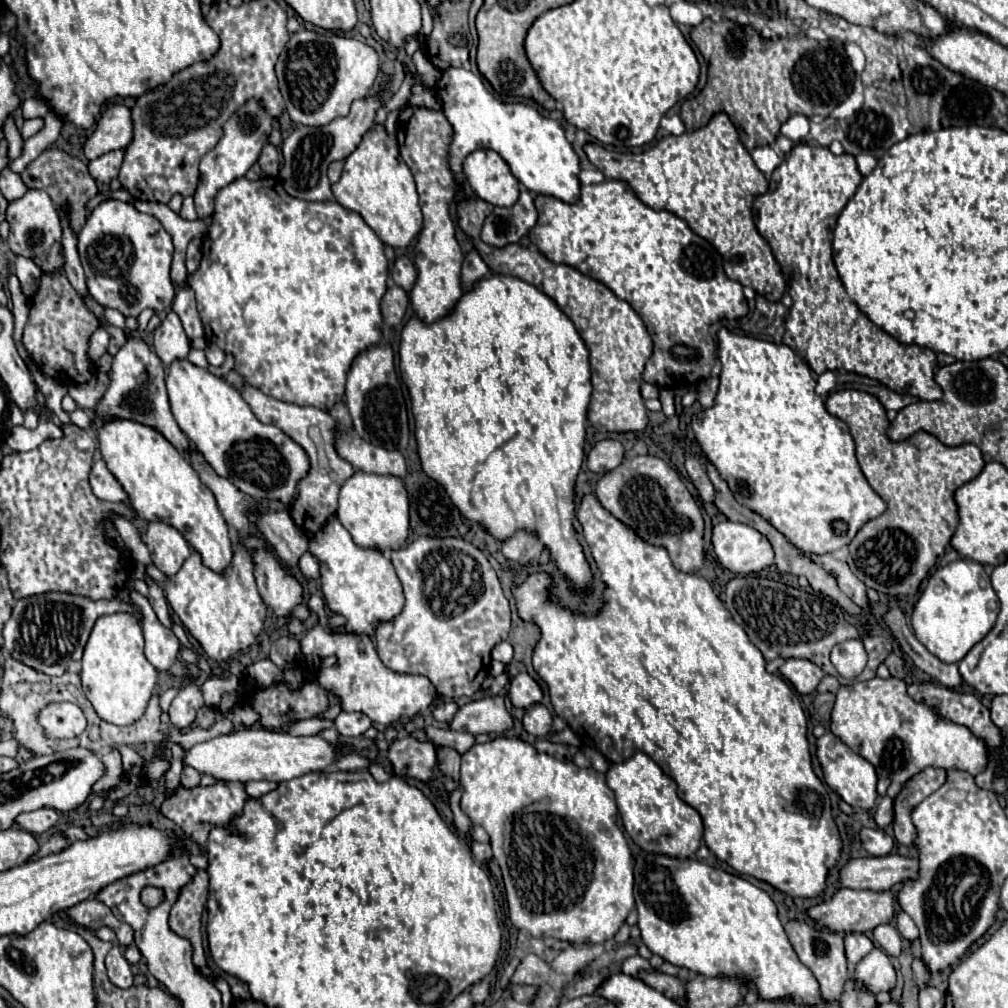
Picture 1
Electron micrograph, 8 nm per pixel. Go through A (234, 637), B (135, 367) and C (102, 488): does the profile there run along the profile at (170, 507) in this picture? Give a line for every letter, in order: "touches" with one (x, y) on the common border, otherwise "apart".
A: touches (209, 567)
B: touches (145, 425)
C: touches (113, 476)

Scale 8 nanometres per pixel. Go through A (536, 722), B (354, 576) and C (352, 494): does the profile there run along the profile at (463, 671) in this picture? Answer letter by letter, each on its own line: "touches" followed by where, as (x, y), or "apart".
A: apart
B: touches (402, 594)
C: touches (398, 548)

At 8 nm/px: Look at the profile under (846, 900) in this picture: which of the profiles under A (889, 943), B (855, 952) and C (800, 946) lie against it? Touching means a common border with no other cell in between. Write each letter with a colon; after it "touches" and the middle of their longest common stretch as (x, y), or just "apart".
A: touches (880, 925)
B: touches (856, 932)
C: touches (824, 927)

